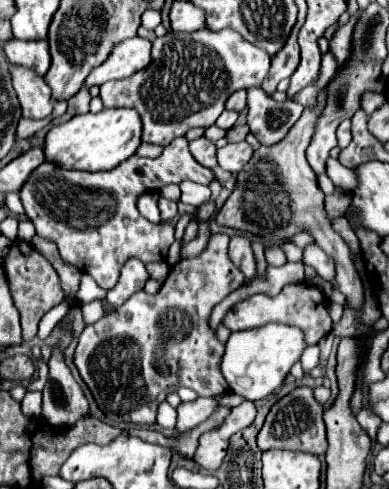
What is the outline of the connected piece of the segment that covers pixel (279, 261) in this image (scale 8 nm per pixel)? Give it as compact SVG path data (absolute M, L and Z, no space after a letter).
M266 245L264 247L264 255L266 255L268 265L284 265L286 263L284 251L280 247L276 247L276 245Z

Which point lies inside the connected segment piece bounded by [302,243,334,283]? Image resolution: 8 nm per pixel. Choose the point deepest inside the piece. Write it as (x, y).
(314, 256)

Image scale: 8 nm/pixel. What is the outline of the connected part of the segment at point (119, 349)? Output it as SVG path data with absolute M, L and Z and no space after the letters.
M212 233L198 257L172 265L156 295L136 291L112 315L84 327L74 365L108 419L134 425L154 423L156 407L168 387L190 387L200 397L218 397L228 391L218 367L224 345L208 327L214 305L246 281L228 259L228 239L226 233Z

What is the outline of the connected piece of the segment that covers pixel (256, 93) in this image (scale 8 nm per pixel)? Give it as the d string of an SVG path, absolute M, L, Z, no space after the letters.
M248 89L248 127L258 137L262 145L274 145L290 131L290 127L298 121L304 107L300 103L294 103L286 99L284 103L274 101L270 95L266 95L262 89Z

